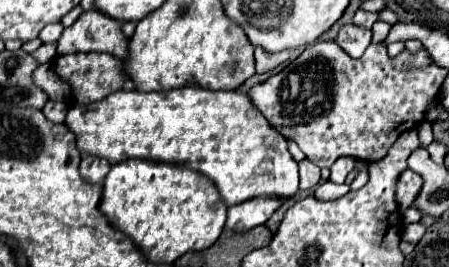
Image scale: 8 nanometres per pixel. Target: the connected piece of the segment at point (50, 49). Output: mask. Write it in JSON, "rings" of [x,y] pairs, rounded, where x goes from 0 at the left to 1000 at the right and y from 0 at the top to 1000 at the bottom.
{"rings":[[[107,161],[107,169],[94,169],[89,184],[80,184],[71,199],[71,213],[85,228],[85,236],[107,236],[116,228],[125,206],[125,161]]]}

